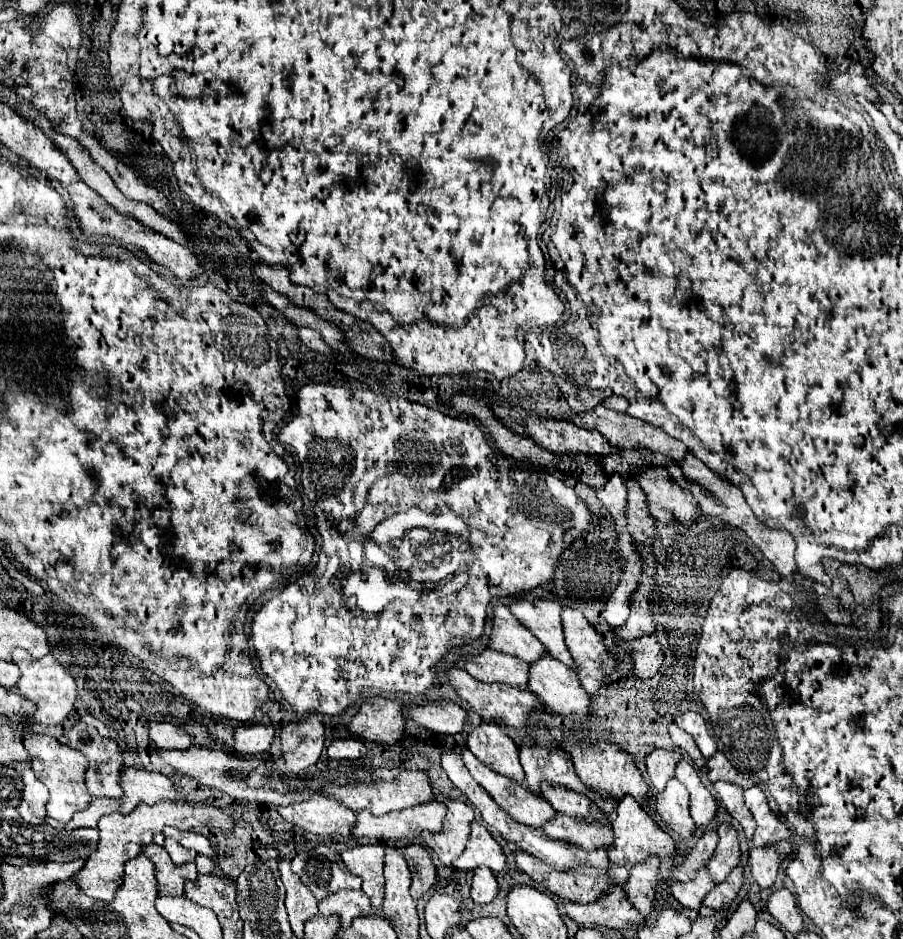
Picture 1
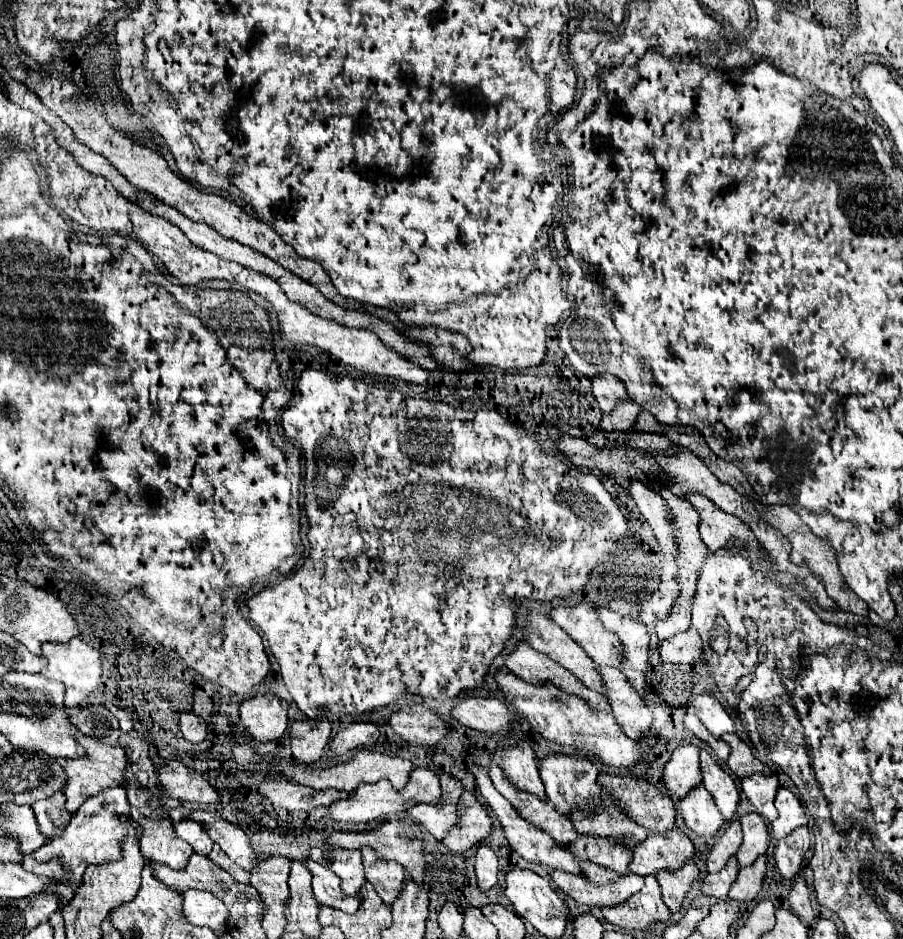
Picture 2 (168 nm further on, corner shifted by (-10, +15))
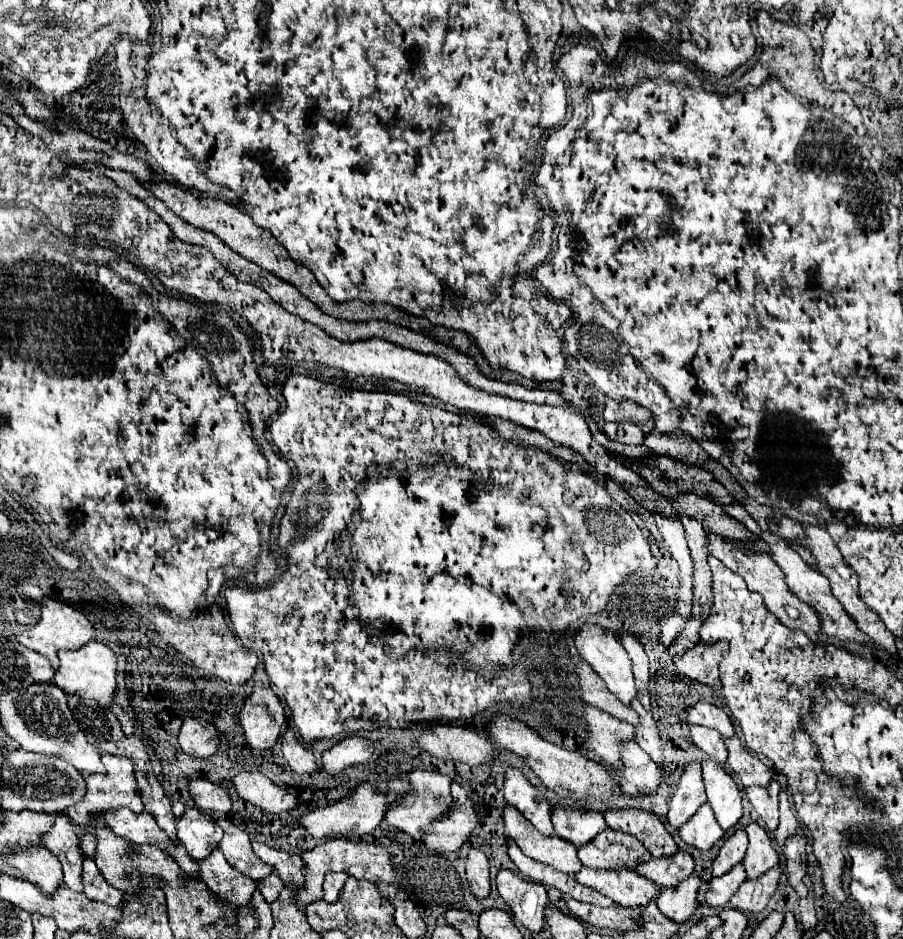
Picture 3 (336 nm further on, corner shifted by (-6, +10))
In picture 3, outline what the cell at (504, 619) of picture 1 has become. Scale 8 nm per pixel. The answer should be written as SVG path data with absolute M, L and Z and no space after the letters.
M579 661L575 663L575 677L577 677L577 683L579 683L579 695L585 703L601 709L601 711L607 711L609 715L621 719L621 721L627 721L631 725L639 725L639 717L637 713L621 703L609 689L607 685L603 683L603 679L593 671L593 667L585 661Z

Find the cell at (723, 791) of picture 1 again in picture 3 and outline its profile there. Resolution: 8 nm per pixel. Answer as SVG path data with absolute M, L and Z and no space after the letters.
M772 780L768 787L747 787L745 795L751 807L759 813L767 831L775 831L779 825L779 783Z

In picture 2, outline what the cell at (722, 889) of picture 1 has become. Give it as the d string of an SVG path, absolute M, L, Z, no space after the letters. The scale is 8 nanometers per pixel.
M759 856L753 866L741 868L735 884L729 890L729 898L737 902L751 902L763 886L765 872L767 872L767 856Z

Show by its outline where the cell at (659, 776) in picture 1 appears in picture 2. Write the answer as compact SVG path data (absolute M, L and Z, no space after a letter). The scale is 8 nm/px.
M681 744L671 754L665 766L665 786L673 802L683 800L697 784L701 784L699 772L699 750L693 744Z

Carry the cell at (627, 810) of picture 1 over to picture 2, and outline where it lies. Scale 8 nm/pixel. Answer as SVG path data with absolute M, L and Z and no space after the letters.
M673 830L669 836L651 834L633 850L629 870L637 876L649 876L659 870L677 870L695 854L693 842L681 832Z

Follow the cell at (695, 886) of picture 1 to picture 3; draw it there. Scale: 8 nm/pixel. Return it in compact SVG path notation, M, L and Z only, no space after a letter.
M735 865L729 873L725 873L723 877L713 877L709 883L709 889L705 893L705 901L711 907L727 907L731 895L739 889L739 885L745 881L745 869L743 865Z

